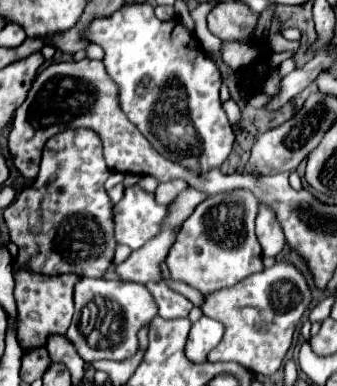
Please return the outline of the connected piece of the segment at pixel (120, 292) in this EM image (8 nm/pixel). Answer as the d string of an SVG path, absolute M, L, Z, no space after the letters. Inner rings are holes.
M81 279L75 285L75 315L65 337L75 345L85 363L97 359L123 361L137 353L137 333L147 327L157 313L159 307L145 285L111 279Z

